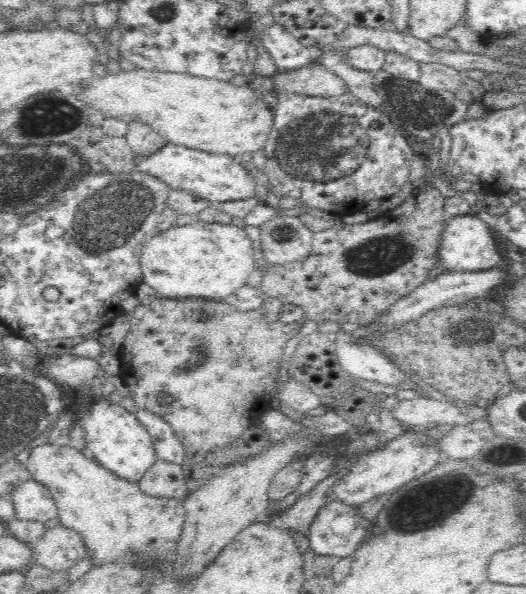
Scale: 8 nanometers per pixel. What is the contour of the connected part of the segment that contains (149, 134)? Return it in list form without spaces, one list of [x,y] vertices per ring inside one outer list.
[[[131,121],[125,138],[135,156],[143,158],[159,152],[167,143],[153,127],[143,121]]]

